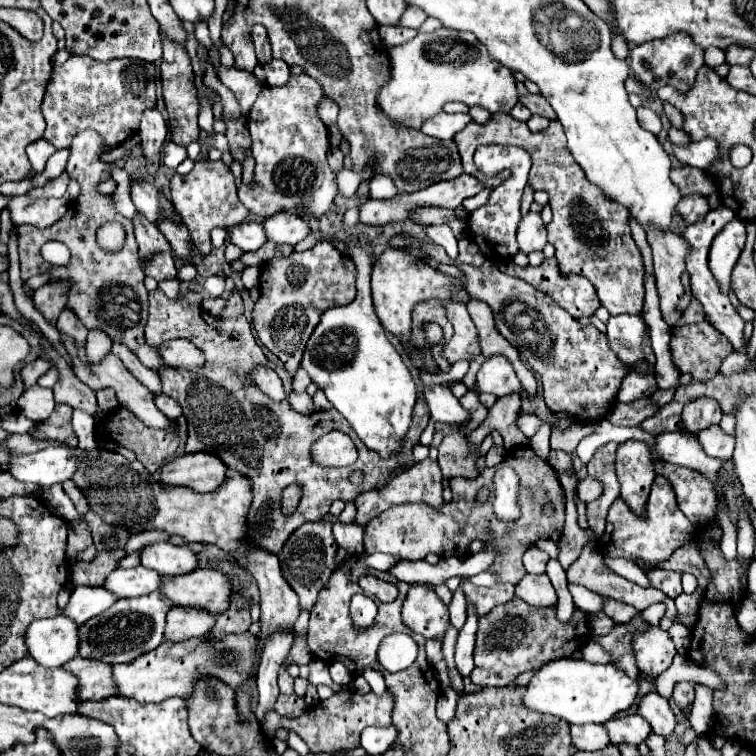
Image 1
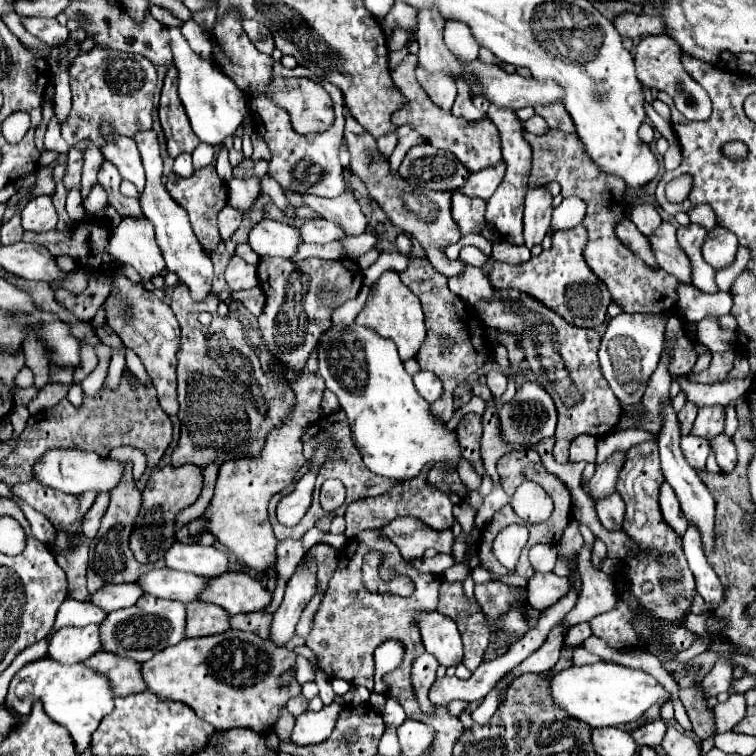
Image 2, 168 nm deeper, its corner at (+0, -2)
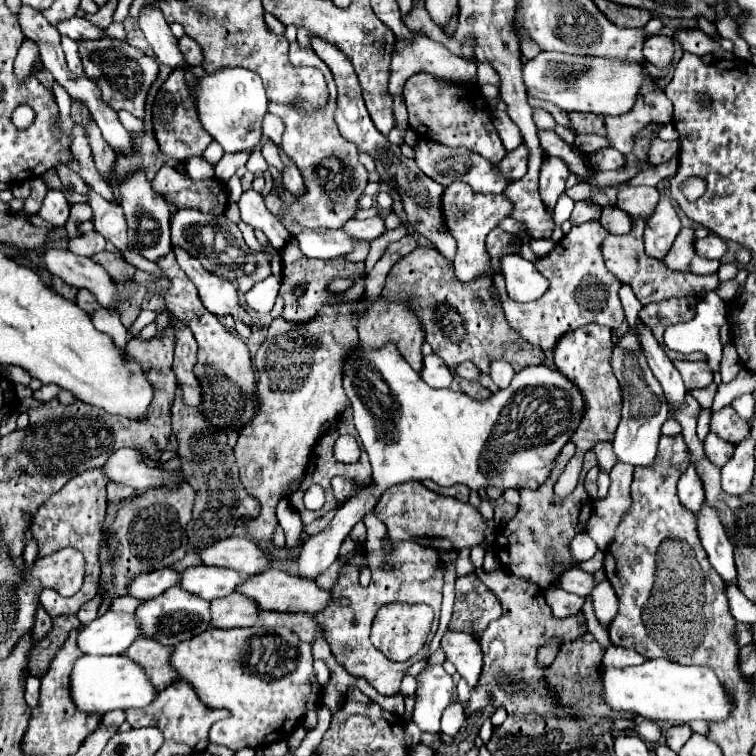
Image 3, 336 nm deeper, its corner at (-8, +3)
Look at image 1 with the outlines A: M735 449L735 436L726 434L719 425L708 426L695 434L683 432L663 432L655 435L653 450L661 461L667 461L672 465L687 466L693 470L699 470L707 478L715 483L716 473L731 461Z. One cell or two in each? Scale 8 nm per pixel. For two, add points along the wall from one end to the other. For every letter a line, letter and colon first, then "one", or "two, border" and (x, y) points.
A: two, border (695, 434), (696, 442), (706, 454), (725, 458), (728, 461)

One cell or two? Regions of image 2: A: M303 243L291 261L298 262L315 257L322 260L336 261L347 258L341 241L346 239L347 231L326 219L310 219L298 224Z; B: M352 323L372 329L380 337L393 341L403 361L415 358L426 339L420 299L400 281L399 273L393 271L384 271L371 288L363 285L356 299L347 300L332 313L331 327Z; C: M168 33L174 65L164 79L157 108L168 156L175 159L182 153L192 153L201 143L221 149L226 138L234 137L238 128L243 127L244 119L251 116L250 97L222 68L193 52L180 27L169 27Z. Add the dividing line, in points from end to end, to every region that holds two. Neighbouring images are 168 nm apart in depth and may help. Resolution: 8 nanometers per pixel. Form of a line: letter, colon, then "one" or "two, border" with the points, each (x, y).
A: two, border (340, 241), (335, 240), (323, 244), (314, 242), (303, 243)
B: two, border (370, 288), (361, 309), (355, 316), (355, 322)
C: two, border (173, 67), (176, 69), (177, 74), (177, 96), (187, 116), (188, 125), (201, 142)

